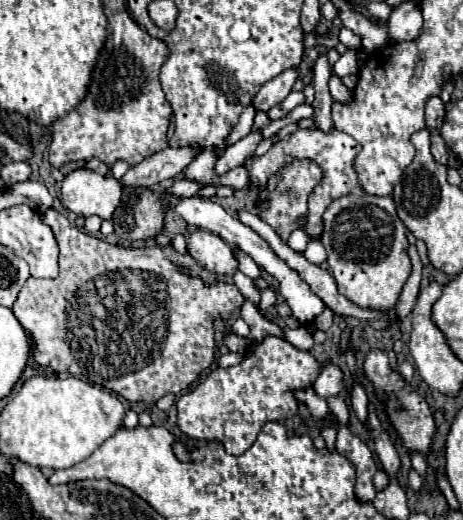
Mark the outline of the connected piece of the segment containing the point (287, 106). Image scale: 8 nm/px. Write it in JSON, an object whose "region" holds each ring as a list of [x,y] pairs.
{"region":[[[291,92],[281,104],[273,106],[273,108],[267,112],[267,116],[269,116],[269,120],[285,118],[285,116],[289,116],[289,114],[291,114],[297,106],[301,106],[301,104],[305,104],[305,96],[303,96],[303,92]]]}

